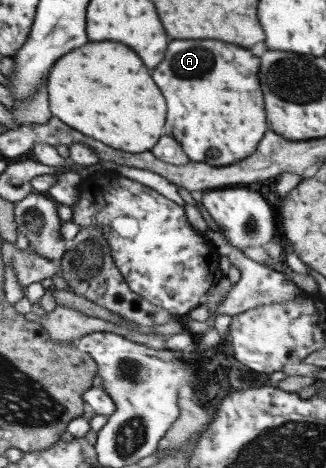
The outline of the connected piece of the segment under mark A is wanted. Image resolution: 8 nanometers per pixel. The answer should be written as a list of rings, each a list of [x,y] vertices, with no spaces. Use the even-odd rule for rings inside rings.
[[[197,39],[171,41],[165,59],[151,73],[169,109],[165,135],[171,135],[189,159],[212,166],[229,165],[233,159],[251,155],[267,130],[257,69],[259,58],[235,45]]]

